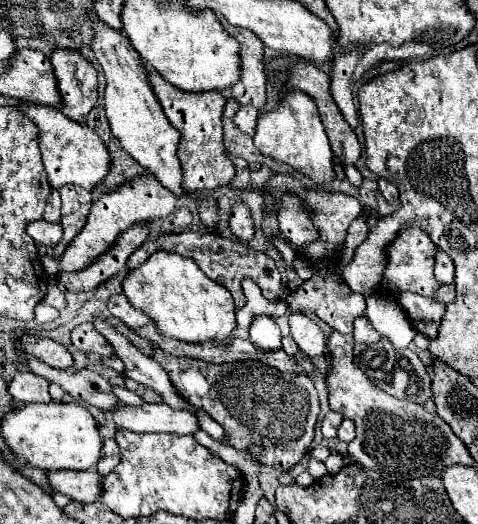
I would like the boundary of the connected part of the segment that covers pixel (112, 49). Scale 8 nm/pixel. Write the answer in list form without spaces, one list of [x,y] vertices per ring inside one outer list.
[[[90,18],[90,24],[94,30],[94,38],[88,48],[94,52],[94,56],[98,58],[98,64],[104,70],[106,118],[108,118],[114,138],[118,138],[120,146],[134,160],[138,160],[146,172],[156,174],[156,178],[160,178],[160,182],[166,188],[170,188],[176,196],[182,196],[184,194],[180,186],[182,170],[180,170],[180,162],[176,156],[180,134],[170,126],[168,118],[164,116],[162,106],[156,100],[152,84],[148,80],[148,70],[144,62],[140,60],[136,50],[132,50],[128,38],[122,32],[112,30],[100,18]]]

